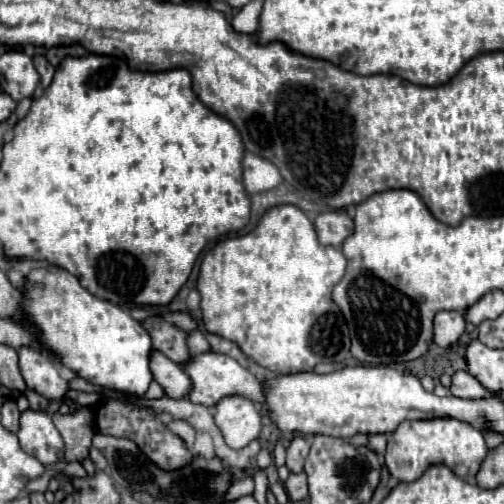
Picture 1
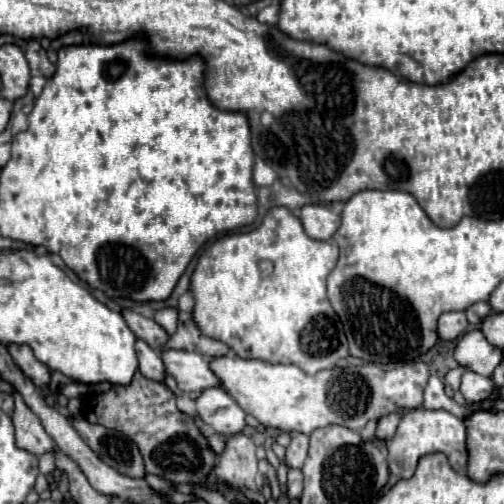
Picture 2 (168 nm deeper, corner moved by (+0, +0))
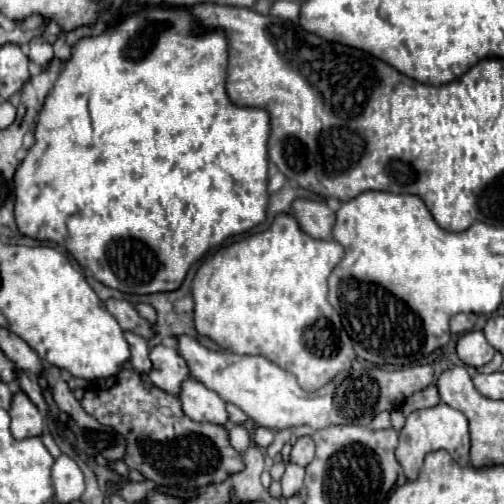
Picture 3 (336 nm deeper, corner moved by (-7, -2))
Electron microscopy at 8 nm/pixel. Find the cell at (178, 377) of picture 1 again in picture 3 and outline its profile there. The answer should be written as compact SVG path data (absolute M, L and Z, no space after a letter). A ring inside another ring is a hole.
M124 332L124 338L130 346L130 364L140 372L146 374L152 368L152 362L148 360L148 342L142 336L136 336L134 332Z

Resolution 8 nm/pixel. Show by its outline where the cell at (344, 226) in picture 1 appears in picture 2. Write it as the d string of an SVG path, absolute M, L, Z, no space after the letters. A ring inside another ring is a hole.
M303 206L299 218L303 222L305 232L315 240L331 240L341 226L341 216L335 214L329 206Z

